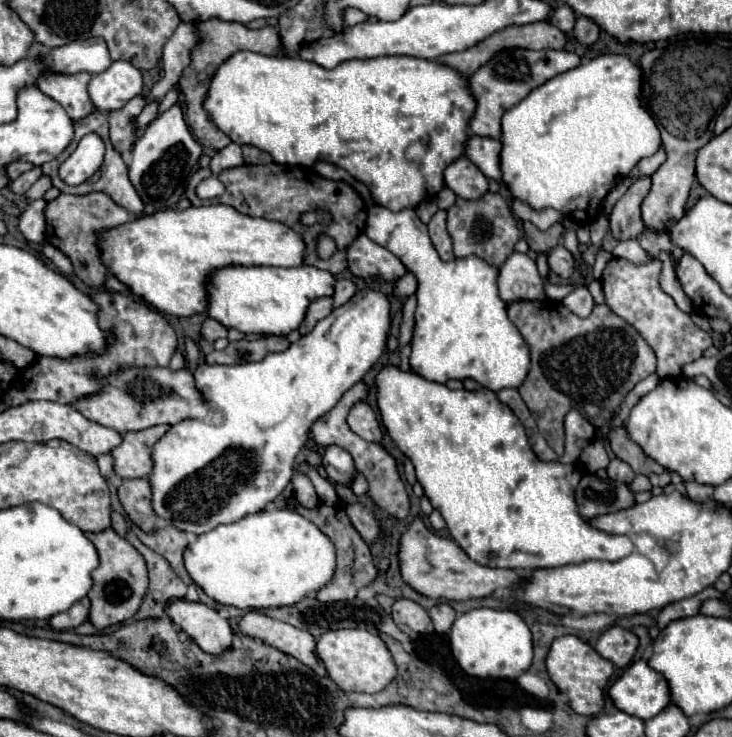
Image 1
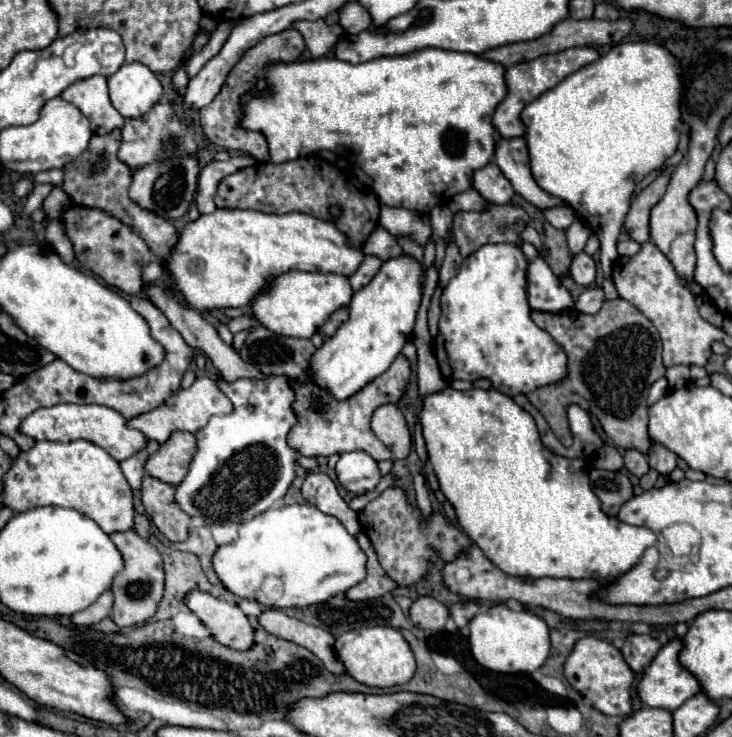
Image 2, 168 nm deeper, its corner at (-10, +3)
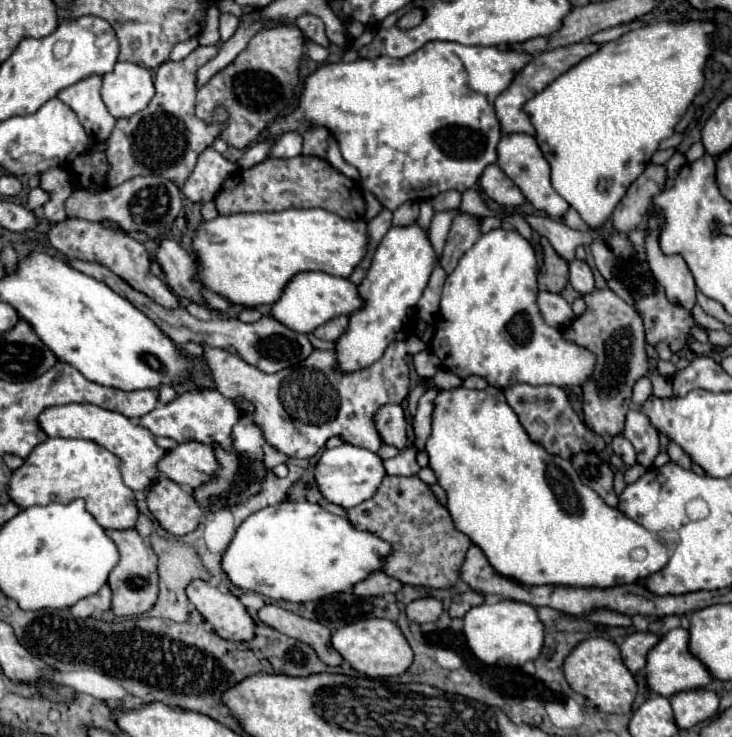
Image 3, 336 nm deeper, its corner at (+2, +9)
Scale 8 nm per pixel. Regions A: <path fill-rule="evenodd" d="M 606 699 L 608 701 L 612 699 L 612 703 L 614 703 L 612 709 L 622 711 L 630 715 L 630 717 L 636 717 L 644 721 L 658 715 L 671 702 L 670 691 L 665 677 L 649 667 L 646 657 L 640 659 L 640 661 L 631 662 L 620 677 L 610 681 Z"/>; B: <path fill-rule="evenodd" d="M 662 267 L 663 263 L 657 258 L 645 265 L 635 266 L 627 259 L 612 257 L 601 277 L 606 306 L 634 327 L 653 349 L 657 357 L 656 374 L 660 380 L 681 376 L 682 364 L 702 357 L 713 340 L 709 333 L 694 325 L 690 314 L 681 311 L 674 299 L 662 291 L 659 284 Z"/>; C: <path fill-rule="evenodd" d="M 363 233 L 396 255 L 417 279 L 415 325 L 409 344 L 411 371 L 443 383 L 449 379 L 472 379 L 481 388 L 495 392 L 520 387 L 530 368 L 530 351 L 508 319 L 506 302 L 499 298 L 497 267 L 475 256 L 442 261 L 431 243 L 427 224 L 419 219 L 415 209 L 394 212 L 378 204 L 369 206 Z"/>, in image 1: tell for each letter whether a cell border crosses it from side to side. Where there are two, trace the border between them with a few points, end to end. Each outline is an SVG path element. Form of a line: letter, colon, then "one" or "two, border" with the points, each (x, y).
A: one
B: one
C: one

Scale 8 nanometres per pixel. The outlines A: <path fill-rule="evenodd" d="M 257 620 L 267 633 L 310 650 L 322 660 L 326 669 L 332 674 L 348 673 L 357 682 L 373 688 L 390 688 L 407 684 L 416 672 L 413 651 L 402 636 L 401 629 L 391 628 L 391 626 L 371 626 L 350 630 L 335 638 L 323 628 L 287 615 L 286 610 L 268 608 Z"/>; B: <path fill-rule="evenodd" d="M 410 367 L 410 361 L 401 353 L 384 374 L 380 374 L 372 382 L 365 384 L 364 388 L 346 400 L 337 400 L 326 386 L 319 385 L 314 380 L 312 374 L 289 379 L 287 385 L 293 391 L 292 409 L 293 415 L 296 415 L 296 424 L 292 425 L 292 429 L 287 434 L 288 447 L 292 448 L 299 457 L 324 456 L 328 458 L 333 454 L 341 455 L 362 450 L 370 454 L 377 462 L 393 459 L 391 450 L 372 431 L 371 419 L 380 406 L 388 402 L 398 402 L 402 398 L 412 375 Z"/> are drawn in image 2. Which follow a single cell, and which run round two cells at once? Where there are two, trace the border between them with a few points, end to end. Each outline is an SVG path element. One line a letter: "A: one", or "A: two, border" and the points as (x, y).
A: two, border (336, 638), (333, 645), (334, 652), (343, 664), (346, 672)
B: one

